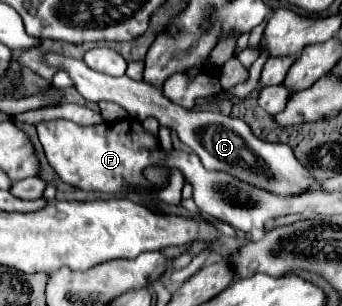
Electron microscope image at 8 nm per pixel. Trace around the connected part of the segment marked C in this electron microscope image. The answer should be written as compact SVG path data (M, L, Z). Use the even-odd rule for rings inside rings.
M45 53L41 61L49 67L65 71L73 87L87 99L87 101L113 101L121 105L129 117L137 117L137 121L143 121L147 117L155 117L161 125L167 125L169 129L177 131L179 139L199 155L203 165L207 169L221 169L227 173L233 173L233 177L241 177L241 181L249 181L261 189L271 189L277 195L293 195L299 191L305 191L313 187L313 181L309 179L309 173L305 173L305 167L293 157L293 149L289 145L281 143L265 143L257 139L249 125L241 119L235 117L225 117L217 111L207 111L207 109L183 109L181 105L171 103L167 97L163 97L161 89L155 89L143 81L133 81L127 75L123 77L109 77L105 73L97 73L91 67L87 67L83 61L59 55L59 53Z

